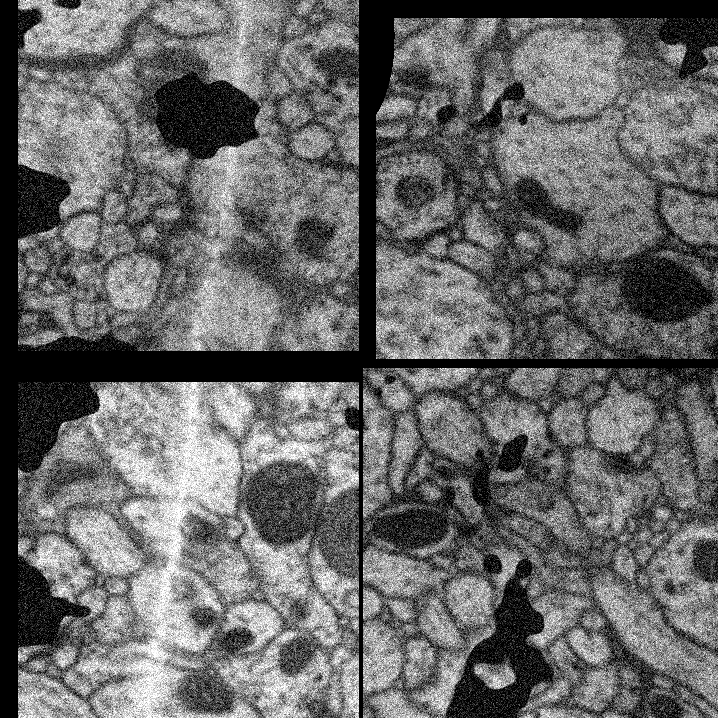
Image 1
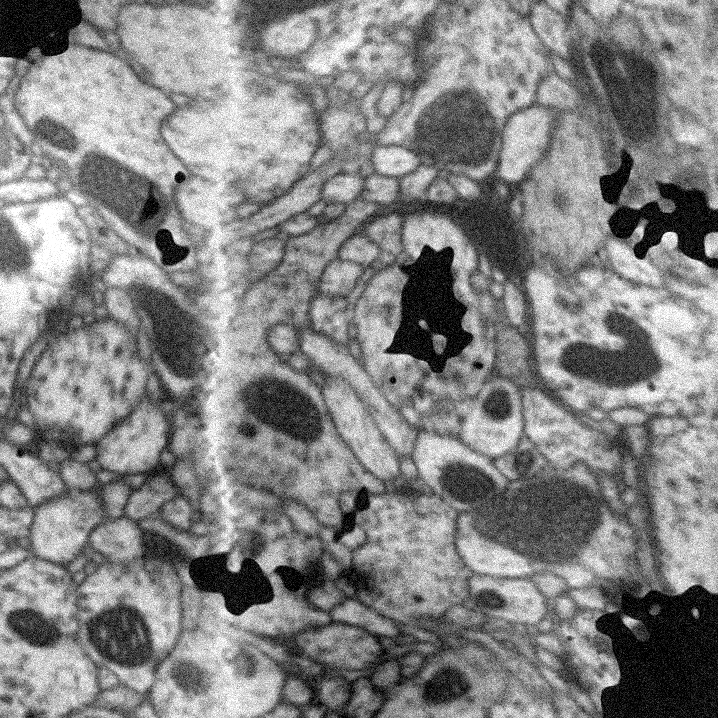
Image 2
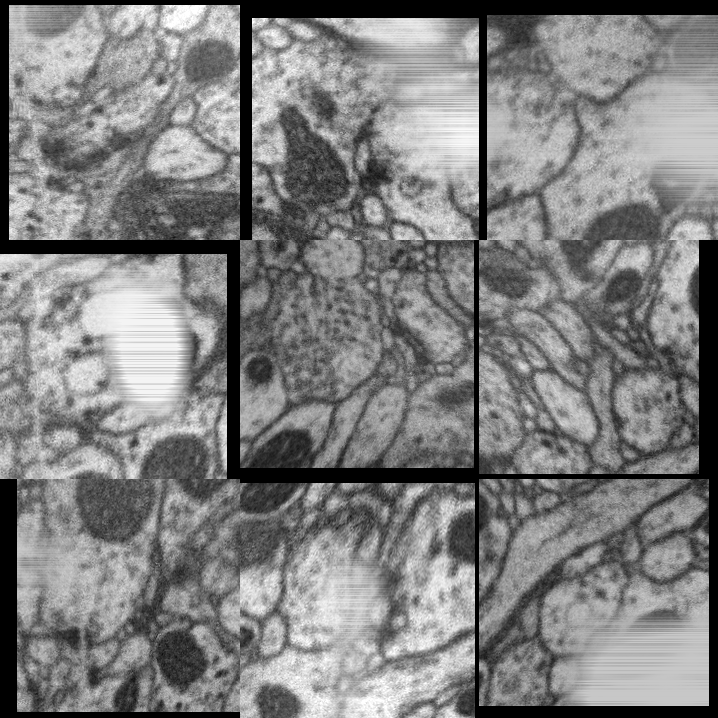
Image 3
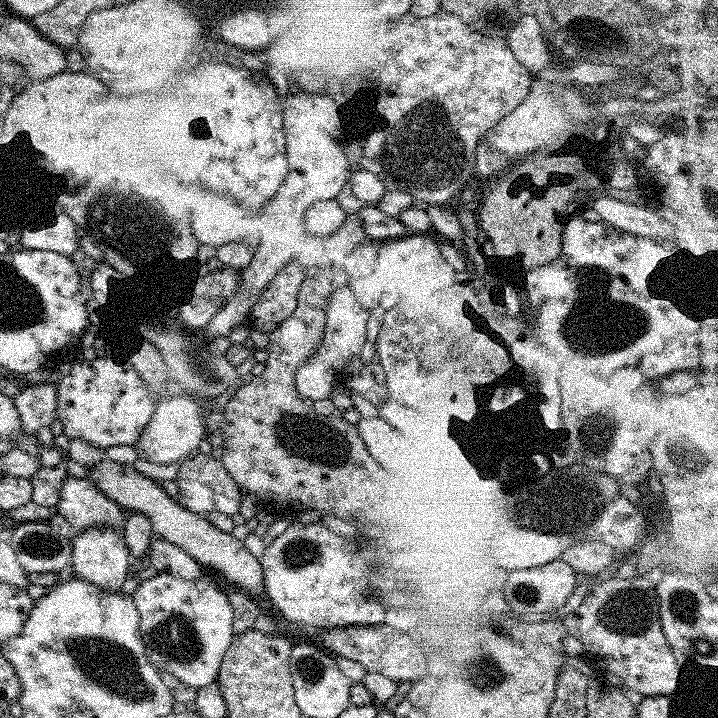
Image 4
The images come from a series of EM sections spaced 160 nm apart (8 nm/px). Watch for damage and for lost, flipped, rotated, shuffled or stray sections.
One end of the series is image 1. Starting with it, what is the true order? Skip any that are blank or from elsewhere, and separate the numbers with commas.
1, 3, 4, 2

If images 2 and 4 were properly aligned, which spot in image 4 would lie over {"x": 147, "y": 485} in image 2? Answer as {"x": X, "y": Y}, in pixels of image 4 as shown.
{"x": 179, "y": 486}

